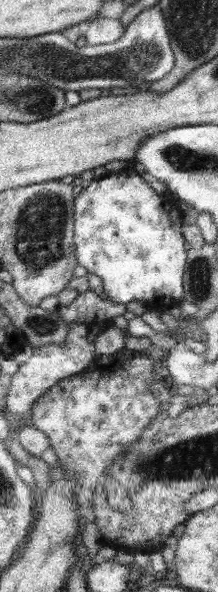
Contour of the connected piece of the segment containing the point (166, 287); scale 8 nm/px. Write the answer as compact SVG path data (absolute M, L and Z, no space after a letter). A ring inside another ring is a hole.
M105 174L92 179L74 198L75 258L89 274L101 280L109 300L125 305L140 300L147 306L162 309L182 299L185 240L181 238L181 216L175 210L175 220L163 210L163 198L157 196L147 182L137 174Z

